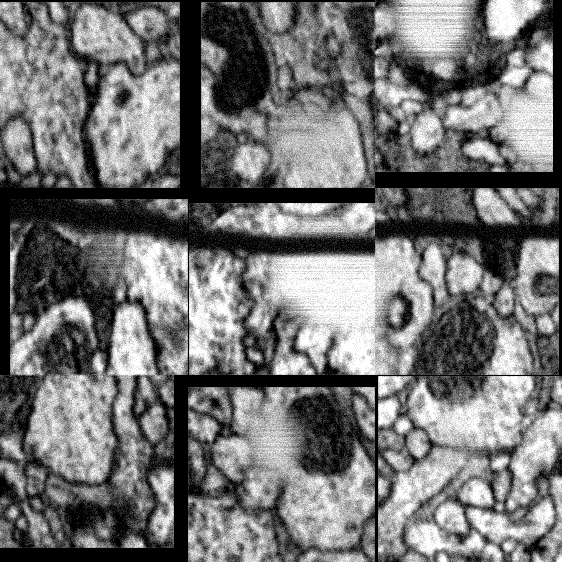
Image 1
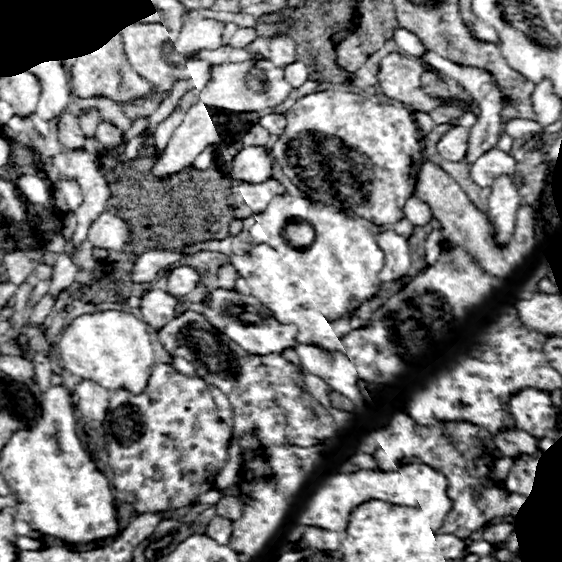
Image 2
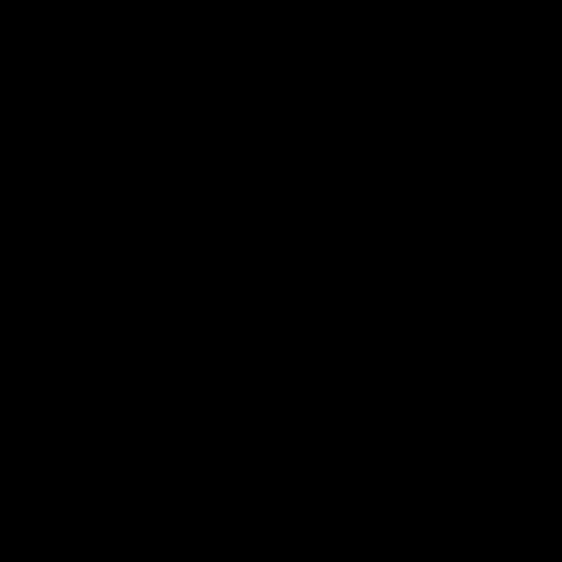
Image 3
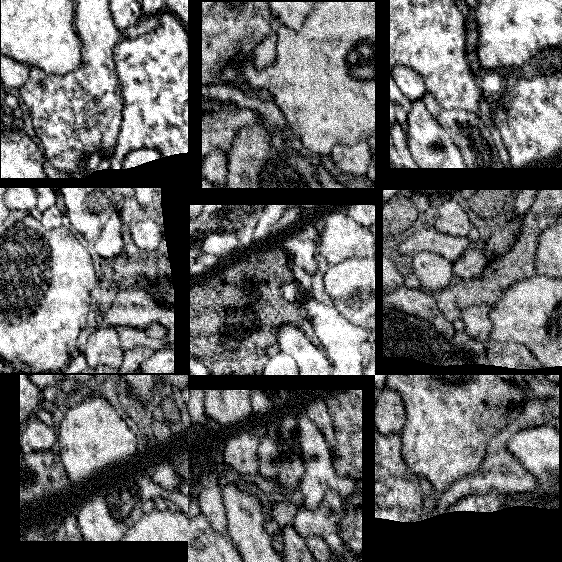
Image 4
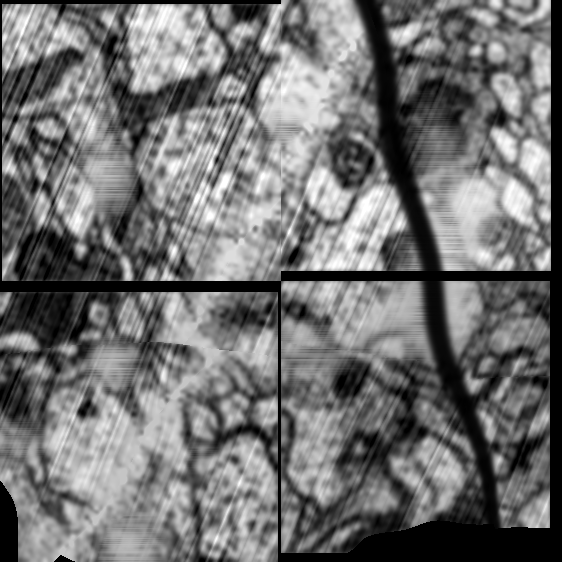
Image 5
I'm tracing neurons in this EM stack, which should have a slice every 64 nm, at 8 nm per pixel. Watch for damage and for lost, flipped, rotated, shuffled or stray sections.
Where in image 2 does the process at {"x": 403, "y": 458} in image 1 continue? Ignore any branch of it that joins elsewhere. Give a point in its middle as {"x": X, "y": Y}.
{"x": 435, "y": 241}

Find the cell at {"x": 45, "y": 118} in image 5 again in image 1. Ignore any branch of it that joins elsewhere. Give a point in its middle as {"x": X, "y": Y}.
{"x": 16, "y": 140}

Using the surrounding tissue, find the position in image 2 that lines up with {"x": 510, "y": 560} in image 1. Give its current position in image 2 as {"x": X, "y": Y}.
{"x": 524, "y": 112}

